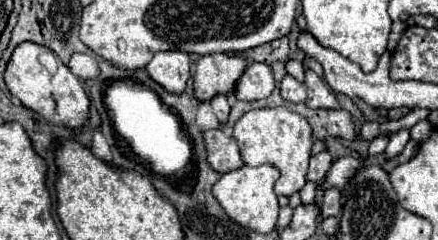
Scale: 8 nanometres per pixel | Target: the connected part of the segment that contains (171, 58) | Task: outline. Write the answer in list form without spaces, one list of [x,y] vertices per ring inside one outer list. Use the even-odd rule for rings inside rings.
[[[182,50],[158,52],[146,66],[150,78],[168,92],[180,94],[190,78],[190,56]]]

